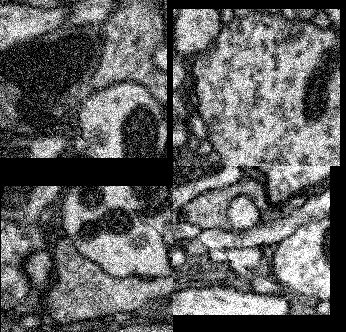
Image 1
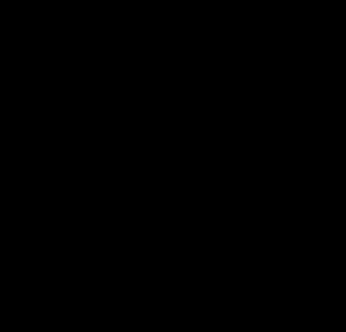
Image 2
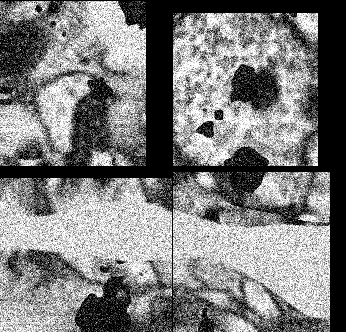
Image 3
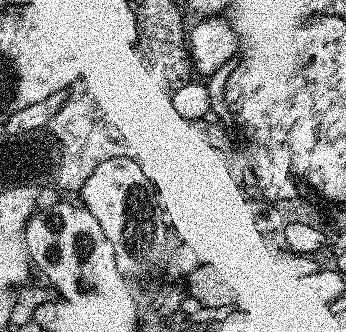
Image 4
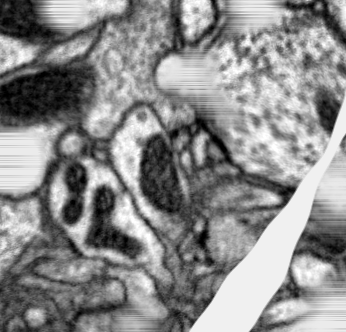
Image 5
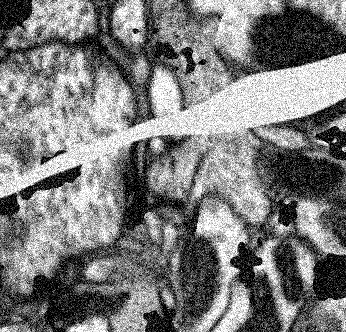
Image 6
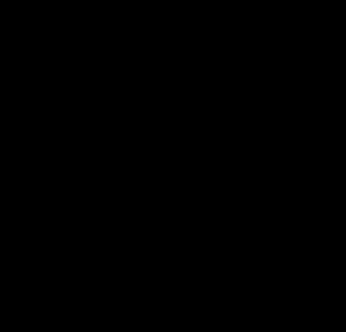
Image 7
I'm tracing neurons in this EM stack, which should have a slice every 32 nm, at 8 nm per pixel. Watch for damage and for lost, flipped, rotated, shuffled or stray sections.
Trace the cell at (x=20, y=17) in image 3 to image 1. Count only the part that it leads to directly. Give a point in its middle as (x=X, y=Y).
(x=92, y=11)

